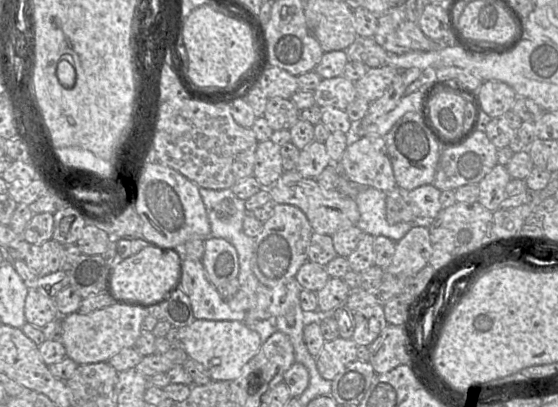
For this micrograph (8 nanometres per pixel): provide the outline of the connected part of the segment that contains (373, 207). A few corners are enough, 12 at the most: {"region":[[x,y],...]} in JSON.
{"region":[[360,188],[354,199],[356,226],[365,234],[397,242],[413,227],[429,228],[423,217],[390,224],[386,193]]}

